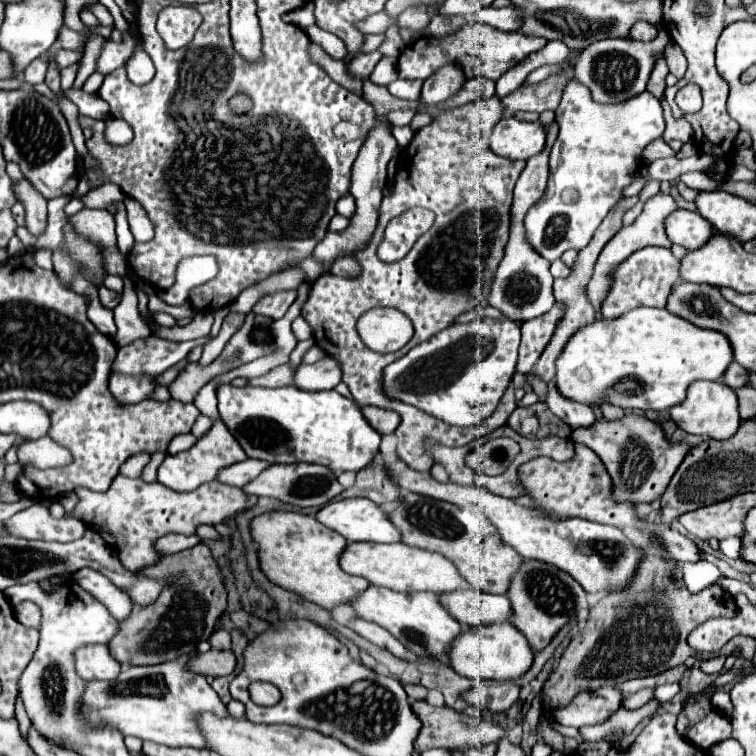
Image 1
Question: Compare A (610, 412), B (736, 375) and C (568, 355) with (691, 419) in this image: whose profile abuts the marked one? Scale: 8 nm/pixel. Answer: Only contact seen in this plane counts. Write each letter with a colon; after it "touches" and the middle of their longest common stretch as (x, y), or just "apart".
A: apart
B: touches (726, 385)
C: touches (688, 387)

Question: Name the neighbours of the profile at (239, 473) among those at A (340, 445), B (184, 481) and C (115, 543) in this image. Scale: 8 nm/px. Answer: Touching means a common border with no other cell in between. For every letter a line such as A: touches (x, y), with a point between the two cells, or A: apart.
A: touches (261, 458)
B: touches (229, 466)
C: touches (229, 484)

